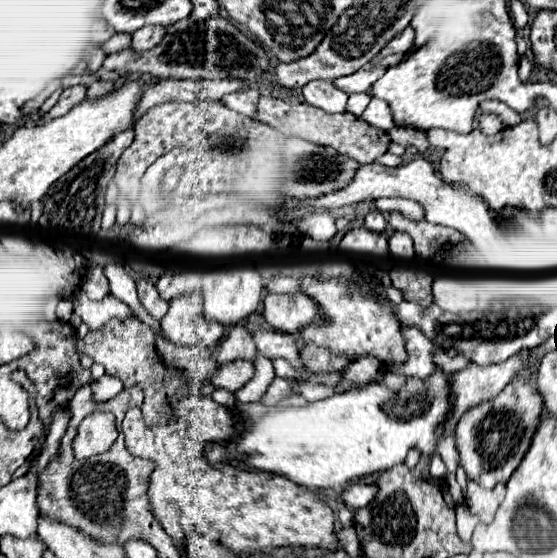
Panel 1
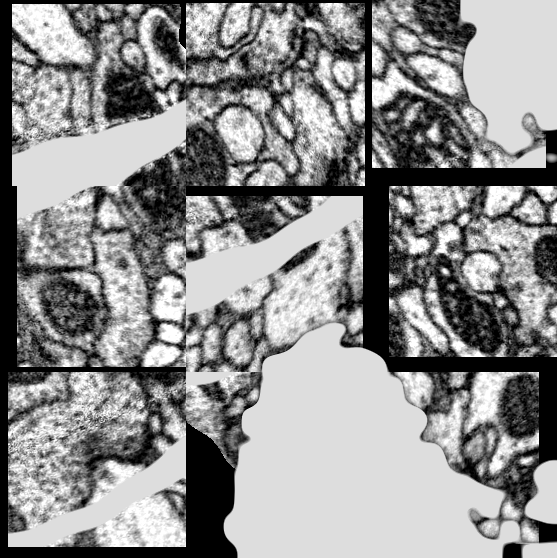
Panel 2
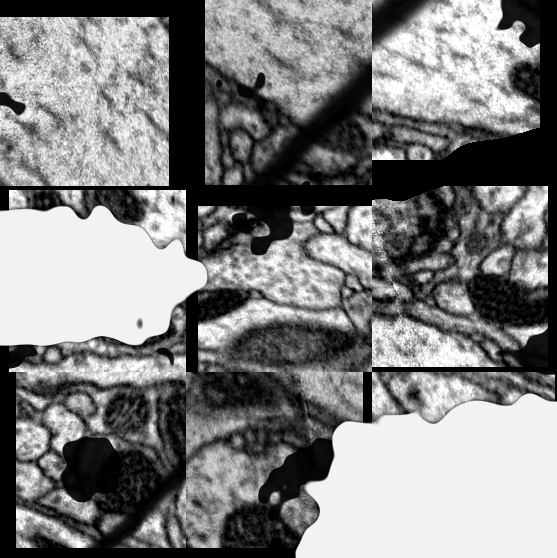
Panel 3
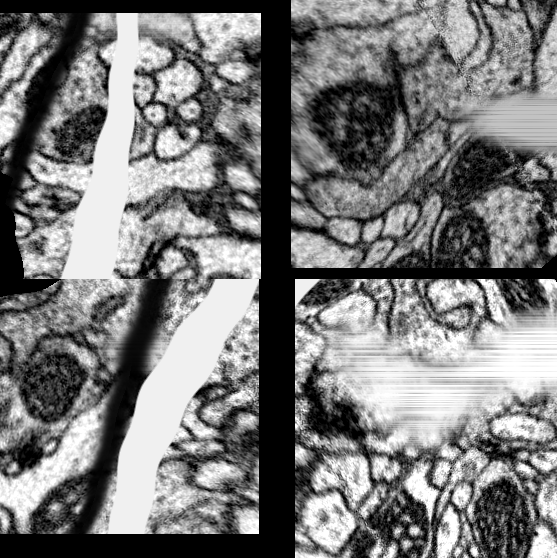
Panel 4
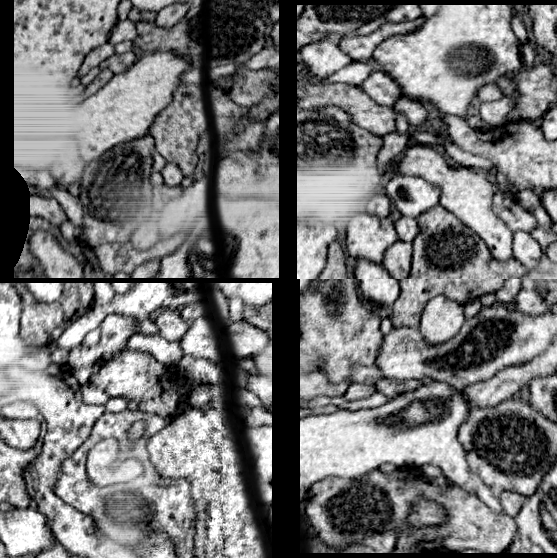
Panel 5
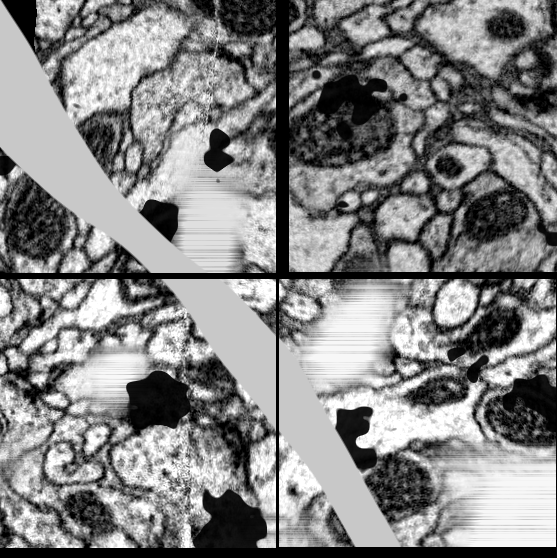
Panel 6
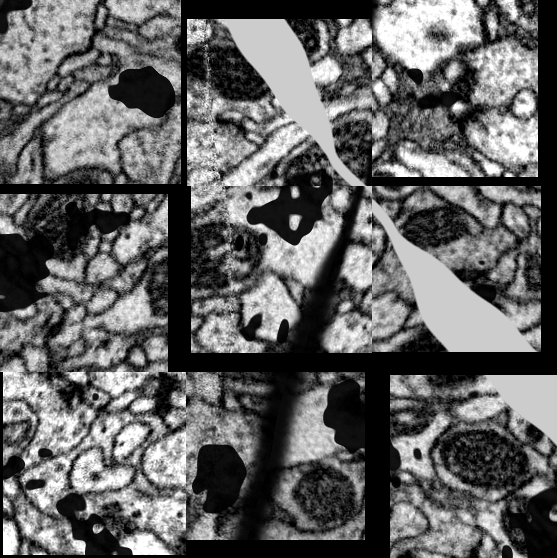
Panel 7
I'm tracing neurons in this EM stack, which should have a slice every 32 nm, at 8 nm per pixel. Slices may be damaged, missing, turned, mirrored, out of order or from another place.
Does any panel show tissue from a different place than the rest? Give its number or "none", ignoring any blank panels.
3

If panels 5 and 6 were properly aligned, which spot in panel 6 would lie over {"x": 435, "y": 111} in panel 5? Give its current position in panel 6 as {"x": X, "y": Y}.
{"x": 474, "y": 79}

